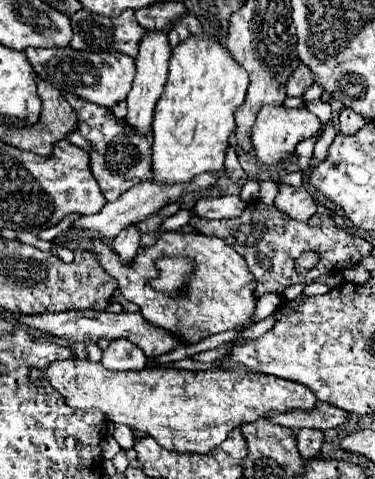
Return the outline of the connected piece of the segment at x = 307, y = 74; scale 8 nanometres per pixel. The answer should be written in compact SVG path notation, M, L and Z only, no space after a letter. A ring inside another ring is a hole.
M300 62L294 74L286 82L286 94L288 96L302 96L304 90L312 84L312 72Z

